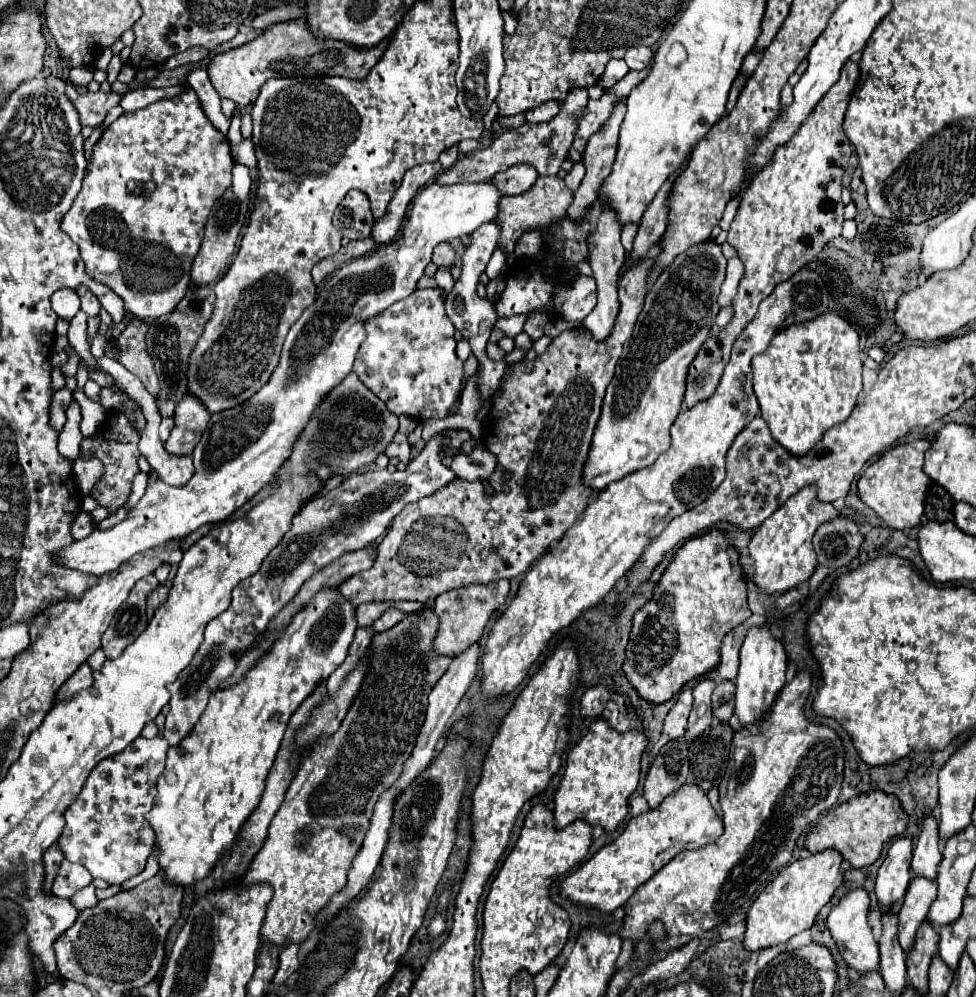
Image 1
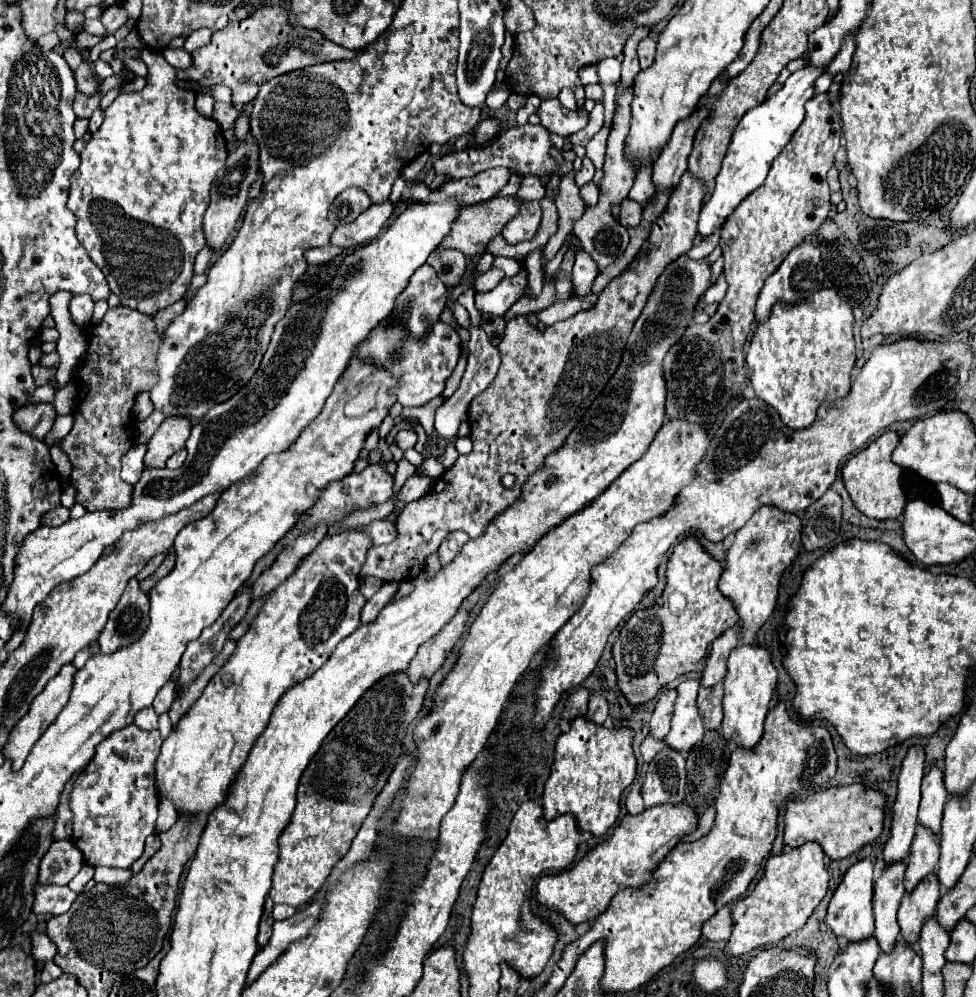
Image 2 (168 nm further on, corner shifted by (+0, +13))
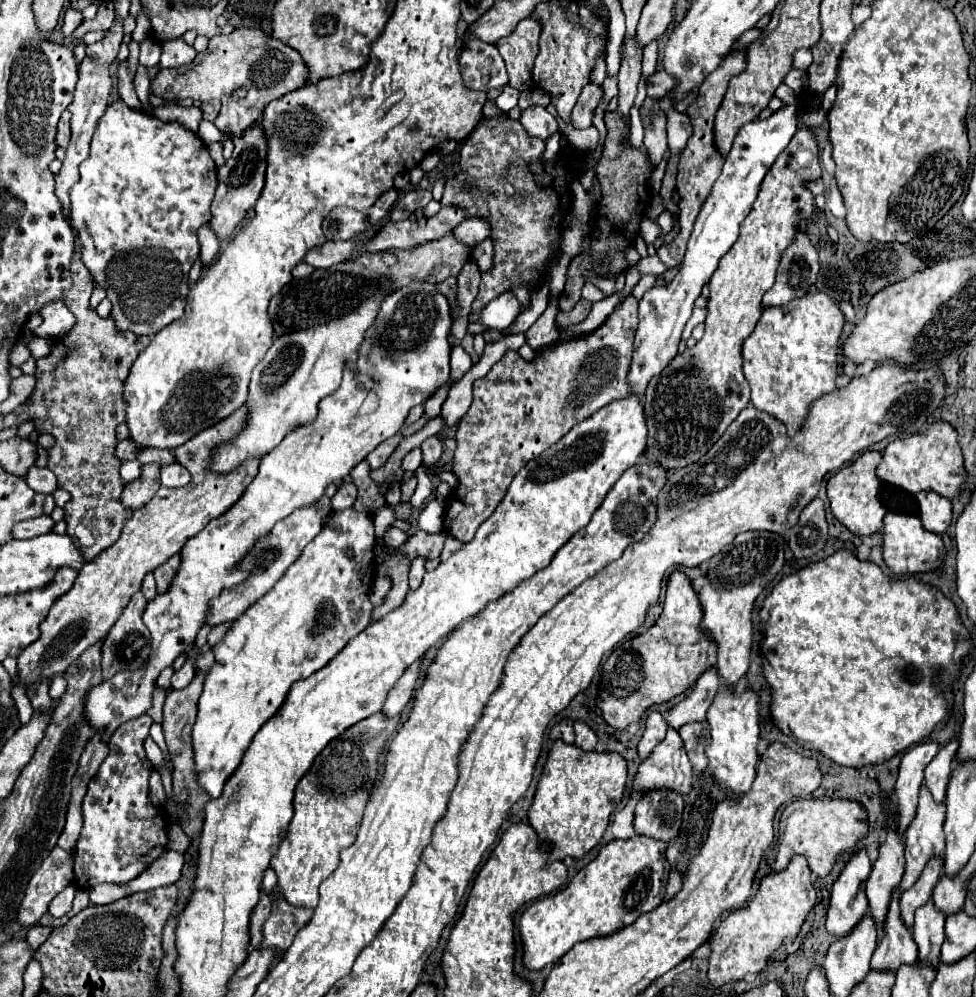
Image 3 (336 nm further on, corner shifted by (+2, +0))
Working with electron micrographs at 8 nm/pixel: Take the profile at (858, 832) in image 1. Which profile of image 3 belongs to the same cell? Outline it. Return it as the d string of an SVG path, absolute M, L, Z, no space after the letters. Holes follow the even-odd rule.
M798 799L790 803L780 817L780 833L778 833L778 853L772 869L786 869L790 857L794 853L802 853L812 873L818 877L826 877L838 861L842 851L852 851L860 839L868 835L868 813L864 805L850 799Z

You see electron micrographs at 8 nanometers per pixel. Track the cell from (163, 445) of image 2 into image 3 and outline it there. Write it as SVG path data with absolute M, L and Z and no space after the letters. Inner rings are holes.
M148 463L142 465L142 475L134 479L132 483L126 483L122 501L130 509L140 509L144 507L160 489L160 463Z

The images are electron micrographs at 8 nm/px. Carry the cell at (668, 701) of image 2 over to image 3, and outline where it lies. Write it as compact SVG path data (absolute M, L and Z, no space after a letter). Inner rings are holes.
M652 711L648 715L648 719L646 719L646 731L644 731L644 735L642 735L640 743L638 743L638 755L640 755L640 759L646 759L652 753L652 749L660 741L664 741L666 727L668 727L666 719L664 719L664 715L660 711Z

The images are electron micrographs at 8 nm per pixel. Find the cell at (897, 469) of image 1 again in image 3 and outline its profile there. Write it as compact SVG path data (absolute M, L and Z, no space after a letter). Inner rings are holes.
M866 451L862 457L858 457L852 465L840 469L828 479L828 499L834 517L852 533L856 535L872 535L878 533L884 527L884 515L886 507L880 503L878 495L882 489L882 481L876 475L876 467L882 461L880 451Z

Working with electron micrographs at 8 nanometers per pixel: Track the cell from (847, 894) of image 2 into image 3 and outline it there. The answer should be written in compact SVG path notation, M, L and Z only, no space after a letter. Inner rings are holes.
M862 849L846 863L842 875L836 879L826 919L826 931L832 937L846 937L868 913L868 899L864 889L870 871L870 859Z

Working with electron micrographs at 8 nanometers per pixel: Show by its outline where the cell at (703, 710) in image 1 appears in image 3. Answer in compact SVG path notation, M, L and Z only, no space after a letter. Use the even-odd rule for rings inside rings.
M668 727L666 739L640 763L634 781L634 789L640 791L664 787L684 795L692 789L692 761L674 727Z

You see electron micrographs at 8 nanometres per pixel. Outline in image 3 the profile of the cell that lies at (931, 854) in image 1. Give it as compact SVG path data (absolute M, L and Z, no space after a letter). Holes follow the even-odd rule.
M950 741L948 745L944 745L938 751L938 755L926 767L924 785L928 787L928 791L932 793L932 797L938 805L944 803L944 797L946 797L946 785L948 785L948 779L950 779L950 773L952 773L956 749L958 749L958 741Z

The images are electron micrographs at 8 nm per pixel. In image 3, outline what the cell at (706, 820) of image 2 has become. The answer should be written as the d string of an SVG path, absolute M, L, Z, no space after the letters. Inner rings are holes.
M673 866L669 870L669 880L666 886L664 901L668 901L682 888L682 878L677 869Z

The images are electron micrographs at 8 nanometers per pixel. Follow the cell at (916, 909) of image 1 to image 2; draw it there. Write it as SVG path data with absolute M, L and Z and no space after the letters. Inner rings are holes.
M918 824L918 832L914 836L910 856L906 858L906 874L904 874L906 892L912 892L922 878L934 872L940 856L938 838L940 836L934 836L934 832L926 832L926 828Z

